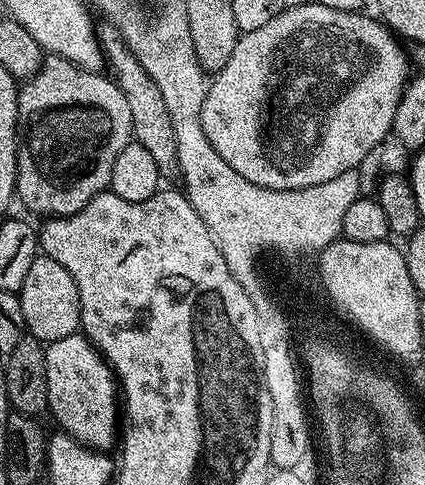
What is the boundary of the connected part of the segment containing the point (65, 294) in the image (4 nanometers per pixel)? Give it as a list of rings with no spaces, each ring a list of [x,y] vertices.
[[[43,253],[36,257],[26,271],[26,280],[22,280],[19,295],[24,329],[40,343],[63,340],[81,329],[78,284],[74,284],[74,276],[70,276],[58,260],[50,260],[50,256]]]

